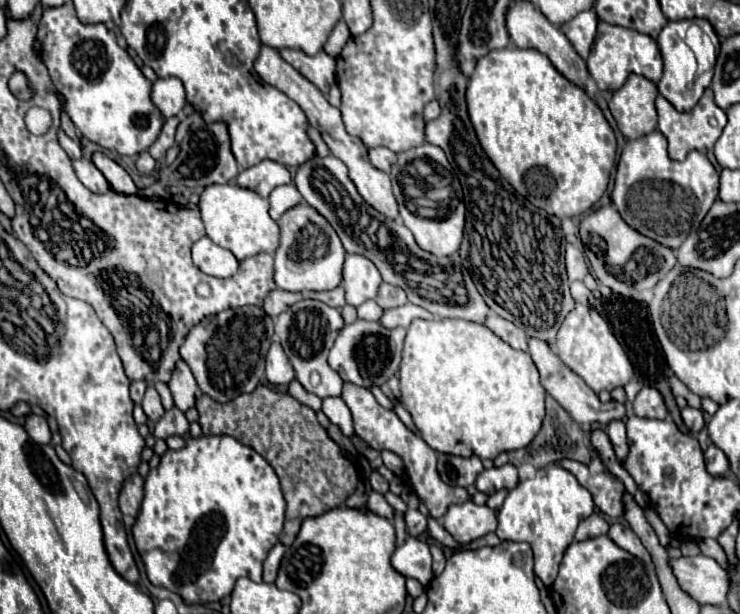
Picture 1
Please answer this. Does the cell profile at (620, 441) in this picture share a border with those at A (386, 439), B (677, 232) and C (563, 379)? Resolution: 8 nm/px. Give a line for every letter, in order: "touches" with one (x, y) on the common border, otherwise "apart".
A: apart
B: apart
C: touches (612, 420)

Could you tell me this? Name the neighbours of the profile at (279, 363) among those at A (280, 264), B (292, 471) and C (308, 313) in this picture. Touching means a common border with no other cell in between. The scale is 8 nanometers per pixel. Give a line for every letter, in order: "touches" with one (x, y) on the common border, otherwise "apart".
A: apart
B: touches (271, 385)
C: touches (286, 355)

